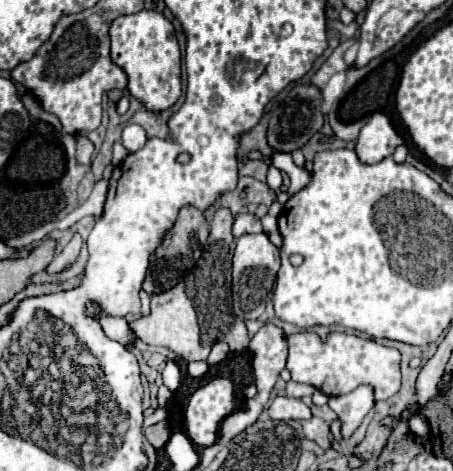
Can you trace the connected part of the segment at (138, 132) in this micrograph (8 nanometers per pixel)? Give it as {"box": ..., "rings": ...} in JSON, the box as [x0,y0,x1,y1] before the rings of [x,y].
{"box":[122,125,146,153],"rings":[[[126,125],[122,129],[122,145],[132,153],[132,151],[138,151],[144,147],[144,141],[146,141],[146,131],[140,127],[140,125]]]}

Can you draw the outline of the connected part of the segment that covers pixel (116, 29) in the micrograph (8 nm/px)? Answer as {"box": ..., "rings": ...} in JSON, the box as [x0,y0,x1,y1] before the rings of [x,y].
{"box":[110,9,180,111],"rings":[[[142,9],[118,17],[110,27],[112,61],[128,75],[128,91],[150,111],[162,111],[174,105],[180,89],[180,47],[172,23],[156,9]]]}

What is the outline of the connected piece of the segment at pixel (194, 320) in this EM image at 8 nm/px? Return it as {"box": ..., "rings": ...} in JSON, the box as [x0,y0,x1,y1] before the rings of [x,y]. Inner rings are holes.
{"box":[130,281,200,361],"rings":[[[180,281],[176,287],[170,291],[164,291],[160,295],[152,295],[152,313],[148,317],[138,317],[136,321],[130,323],[138,339],[142,339],[148,345],[156,347],[166,347],[174,351],[178,357],[184,361],[188,359],[188,345],[186,345],[186,335],[200,335],[200,323],[198,323],[198,313],[194,309],[194,303],[188,299],[184,283]]]}

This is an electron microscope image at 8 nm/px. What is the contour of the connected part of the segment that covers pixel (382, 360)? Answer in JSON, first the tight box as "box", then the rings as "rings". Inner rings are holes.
{"box":[286,331,400,399],"rings":[[[304,331],[304,333],[290,335],[288,347],[290,347],[290,355],[288,355],[286,367],[292,373],[292,381],[310,383],[328,397],[350,393],[352,389],[356,389],[358,383],[370,383],[374,387],[376,399],[388,399],[400,389],[400,351],[392,349],[392,347],[384,347],[384,345],[376,343],[374,339],[362,339],[356,335],[334,331],[334,333],[328,333],[328,337],[322,341],[314,331]]]}

